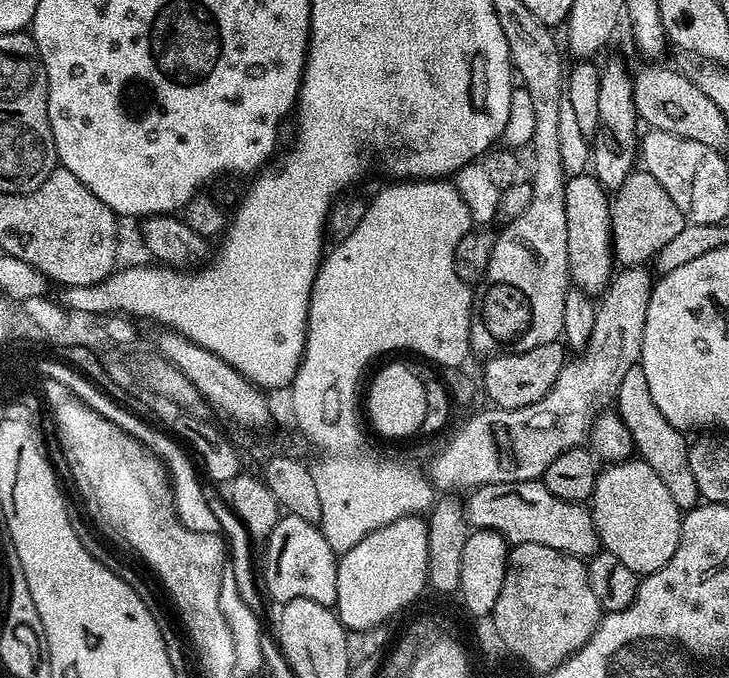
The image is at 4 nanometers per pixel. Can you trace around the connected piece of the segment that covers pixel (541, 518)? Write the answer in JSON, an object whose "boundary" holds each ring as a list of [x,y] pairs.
{"boundary":[[[540,480],[484,484],[469,496],[472,496],[466,500],[469,525],[476,530],[497,532],[509,545],[534,542],[538,546],[550,546],[550,550],[581,558],[591,558],[601,551],[591,507],[554,498]]]}

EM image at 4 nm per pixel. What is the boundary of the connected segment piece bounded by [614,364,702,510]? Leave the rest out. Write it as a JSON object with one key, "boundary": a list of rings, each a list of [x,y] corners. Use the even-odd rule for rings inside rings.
{"boundary":[[[639,364],[626,370],[614,397],[614,411],[622,418],[626,430],[630,430],[632,447],[639,459],[646,461],[650,470],[654,470],[654,474],[662,478],[662,486],[666,486],[672,501],[681,510],[694,508],[701,503],[698,482],[694,482],[694,473],[690,470],[690,440],[684,437],[687,435],[681,429],[668,421],[662,410],[658,410],[658,402],[654,402],[654,394],[650,394],[650,382],[646,382],[646,374]]]}

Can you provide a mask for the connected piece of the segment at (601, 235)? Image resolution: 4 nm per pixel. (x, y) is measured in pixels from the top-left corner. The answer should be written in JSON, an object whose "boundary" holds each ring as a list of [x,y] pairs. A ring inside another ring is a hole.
{"boundary":[[[591,174],[568,176],[564,186],[566,198],[566,250],[571,283],[591,298],[607,288],[614,275],[612,251],[612,210],[610,193]]]}

